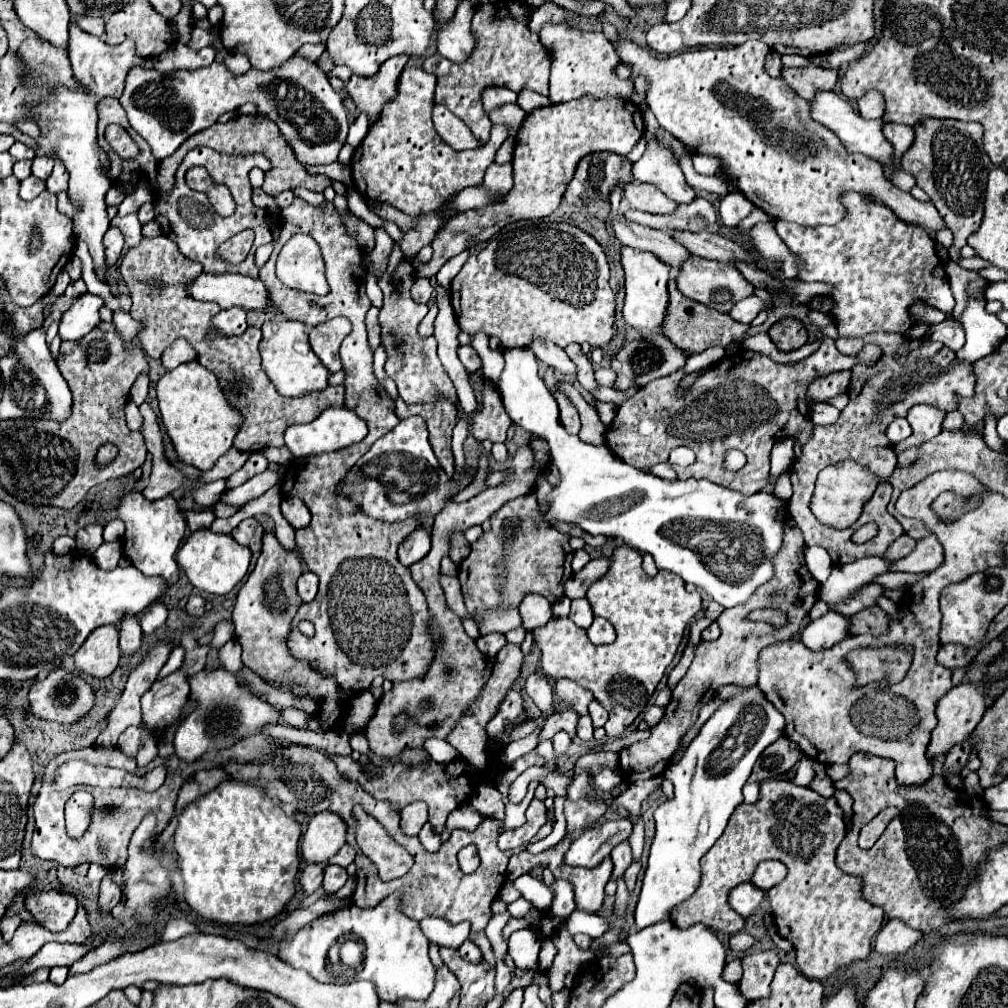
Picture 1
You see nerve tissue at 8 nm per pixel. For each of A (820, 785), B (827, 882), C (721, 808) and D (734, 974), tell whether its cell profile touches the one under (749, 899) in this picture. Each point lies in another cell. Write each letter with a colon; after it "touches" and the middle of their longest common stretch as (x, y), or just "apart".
A: apart
B: touches (728, 903)
C: apart
D: apart

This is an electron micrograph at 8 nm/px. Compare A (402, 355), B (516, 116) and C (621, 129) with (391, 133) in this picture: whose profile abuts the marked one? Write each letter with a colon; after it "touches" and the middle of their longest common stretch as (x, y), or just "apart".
A: touches (402, 253)
B: touches (505, 125)
C: touches (442, 227)

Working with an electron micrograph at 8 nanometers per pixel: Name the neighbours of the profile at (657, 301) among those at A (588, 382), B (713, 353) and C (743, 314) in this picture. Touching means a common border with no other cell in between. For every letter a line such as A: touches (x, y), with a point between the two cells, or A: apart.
A: apart
B: apart
C: apart

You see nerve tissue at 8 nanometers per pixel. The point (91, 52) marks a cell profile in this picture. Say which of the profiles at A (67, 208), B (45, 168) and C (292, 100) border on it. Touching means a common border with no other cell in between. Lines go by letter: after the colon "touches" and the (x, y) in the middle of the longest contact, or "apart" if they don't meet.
A: touches (72, 204)
B: touches (43, 156)
C: touches (128, 73)

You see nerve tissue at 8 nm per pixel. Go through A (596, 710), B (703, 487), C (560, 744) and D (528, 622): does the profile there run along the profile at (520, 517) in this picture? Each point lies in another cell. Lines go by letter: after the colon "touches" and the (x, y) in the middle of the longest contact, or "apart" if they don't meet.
A: apart
B: touches (541, 520)
C: apart
D: touches (538, 594)

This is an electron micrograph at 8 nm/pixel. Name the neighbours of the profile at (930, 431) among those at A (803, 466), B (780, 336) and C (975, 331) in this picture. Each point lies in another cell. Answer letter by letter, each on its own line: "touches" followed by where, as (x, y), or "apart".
A: touches (928, 404)
B: apart
C: apart

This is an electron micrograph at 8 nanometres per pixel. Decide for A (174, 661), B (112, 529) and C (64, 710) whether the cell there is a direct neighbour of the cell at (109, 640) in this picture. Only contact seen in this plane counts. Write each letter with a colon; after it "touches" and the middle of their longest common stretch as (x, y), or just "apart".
A: apart
B: apart
C: touches (82, 673)

